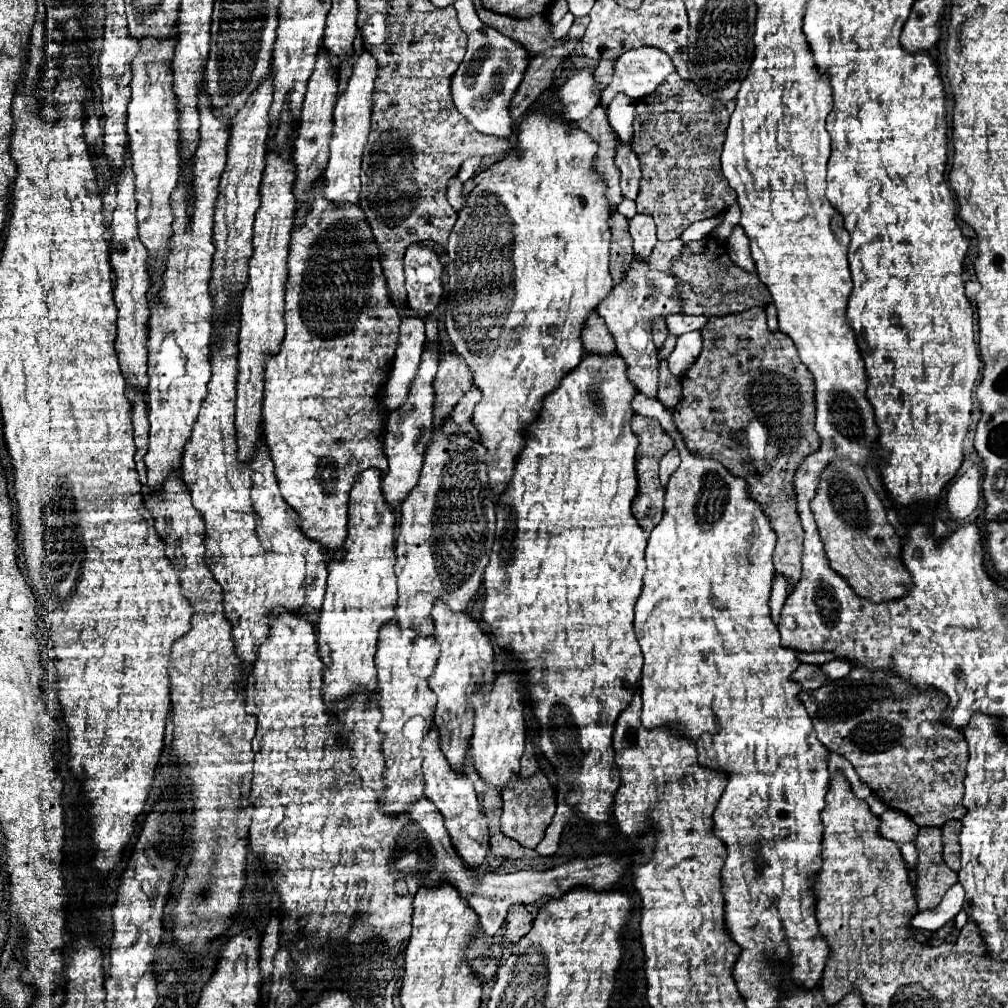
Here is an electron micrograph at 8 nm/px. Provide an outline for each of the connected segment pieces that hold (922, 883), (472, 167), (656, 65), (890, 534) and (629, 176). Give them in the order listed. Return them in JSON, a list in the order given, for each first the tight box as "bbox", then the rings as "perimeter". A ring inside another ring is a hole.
[{"bbox":[915,827,957,911],"perimeter":[[[921,827],[915,839],[919,861],[915,871],[915,901],[919,911],[935,909],[945,891],[957,883],[957,873],[951,871],[941,857],[941,829]]]},{"bbox":[457,156,481,183],"perimeter":[[[474,156],[470,157],[469,159],[465,160],[457,174],[458,178],[465,183],[469,179],[475,176],[476,171],[480,167],[481,163],[481,157],[480,156]]]},{"bbox":[602,47,675,109],"perimeter":[[[639,47],[621,55],[615,63],[615,73],[610,84],[610,93],[602,98],[605,109],[617,93],[625,93],[633,99],[651,95],[667,75],[675,71],[671,57],[657,47]]]},{"bbox":[811,459,913,601],"perimeter":[[[845,459],[831,463],[821,475],[811,507],[827,559],[831,567],[851,583],[853,591],[873,601],[895,599],[909,591],[909,583],[913,581],[901,563],[899,537],[889,525],[885,507],[861,467],[853,467]]]},{"bbox":[615,137,641,199],"perimeter":[[[617,137],[617,149],[615,149],[615,165],[621,171],[623,197],[637,199],[639,181],[641,181],[641,163],[637,153],[631,149],[631,143],[623,143],[619,137]]]}]

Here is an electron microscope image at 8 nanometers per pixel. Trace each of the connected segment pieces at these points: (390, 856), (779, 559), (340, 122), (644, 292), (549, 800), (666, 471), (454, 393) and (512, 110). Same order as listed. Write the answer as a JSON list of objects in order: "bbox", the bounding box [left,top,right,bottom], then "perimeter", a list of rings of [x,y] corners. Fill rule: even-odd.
[{"bbox":[249,607,651,989],"perimeter":[[[277,607],[273,611],[273,615],[269,615],[269,635],[265,639],[265,643],[259,647],[257,651],[257,659],[255,663],[251,665],[251,673],[249,677],[253,679],[253,689],[255,689],[255,695],[253,695],[253,707],[249,709],[249,713],[257,715],[257,733],[251,741],[253,745],[253,753],[255,753],[255,769],[253,769],[253,785],[251,785],[251,803],[253,803],[253,819],[251,819],[251,829],[249,829],[249,841],[251,841],[251,849],[257,857],[261,857],[265,863],[267,863],[267,871],[271,873],[271,879],[281,895],[281,903],[285,907],[285,919],[281,923],[281,933],[283,933],[283,941],[281,943],[287,943],[289,939],[297,937],[297,929],[299,933],[307,935],[309,937],[309,943],[307,943],[307,949],[303,953],[297,953],[293,951],[293,959],[295,959],[295,967],[293,967],[293,981],[295,981],[295,987],[299,989],[309,989],[309,985],[305,983],[305,977],[309,979],[317,979],[321,977],[321,973],[325,973],[327,969],[331,969],[331,959],[329,959],[329,951],[323,951],[321,945],[327,941],[327,939],[347,939],[349,943],[367,943],[371,941],[373,937],[379,937],[383,941],[387,941],[389,949],[391,951],[401,951],[405,945],[399,945],[399,943],[407,943],[409,939],[409,931],[411,931],[411,915],[413,915],[413,897],[417,893],[419,887],[431,887],[431,885],[439,885],[443,879],[449,881],[453,887],[459,889],[459,893],[469,901],[469,905],[477,911],[477,915],[481,917],[481,929],[487,937],[495,937],[497,931],[503,927],[503,921],[505,921],[505,915],[507,915],[507,909],[509,905],[513,903],[533,903],[537,899],[541,899],[543,895],[549,895],[549,897],[557,897],[561,895],[561,891],[569,891],[569,887],[577,887],[581,883],[585,883],[585,887],[613,887],[621,877],[623,873],[631,867],[631,861],[637,857],[641,861],[647,861],[651,857],[651,849],[643,849],[643,853],[639,855],[631,855],[631,857],[625,857],[625,855],[615,855],[615,853],[601,853],[601,855],[595,855],[595,857],[589,857],[589,859],[573,859],[565,865],[559,865],[555,869],[547,869],[547,871],[535,871],[535,869],[527,869],[527,871],[515,871],[515,873],[493,873],[493,871],[475,871],[475,869],[469,869],[461,855],[457,853],[457,849],[453,847],[449,835],[447,835],[447,829],[443,825],[443,819],[441,819],[441,813],[437,811],[437,807],[421,797],[419,801],[413,801],[411,803],[411,809],[407,813],[399,813],[399,815],[385,815],[381,813],[381,797],[385,795],[387,791],[387,785],[383,783],[383,771],[385,771],[385,757],[383,757],[383,751],[381,751],[381,743],[383,743],[383,737],[381,737],[381,731],[377,727],[379,723],[379,717],[381,717],[381,707],[379,707],[379,691],[367,691],[361,689],[357,691],[355,695],[347,695],[347,699],[339,699],[335,703],[335,709],[329,709],[329,703],[323,699],[323,671],[325,671],[325,663],[319,655],[319,647],[317,647],[317,627],[315,623],[309,619],[309,615],[301,609],[301,611],[281,611],[281,607]]]},{"bbox":[673,307,821,589],"perimeter":[[[753,307],[741,313],[729,313],[723,317],[711,317],[709,323],[701,329],[703,335],[703,351],[693,363],[693,367],[681,377],[683,397],[673,409],[673,421],[683,433],[683,439],[695,455],[709,455],[719,463],[725,463],[729,471],[737,477],[745,477],[749,483],[749,495],[761,501],[765,513],[769,515],[771,527],[777,533],[777,547],[773,553],[775,571],[787,575],[789,589],[797,583],[801,575],[801,551],[803,551],[803,527],[797,515],[795,487],[793,477],[807,455],[815,453],[821,447],[821,439],[815,431],[815,385],[811,371],[801,363],[795,343],[789,335],[781,331],[769,331],[767,317],[763,307]],[[707,379],[717,381],[717,387],[707,389]],[[759,419],[769,433],[769,451],[761,463],[745,459],[745,431],[747,425]]]},{"bbox":[325,51,377,203],"perimeter":[[[361,51],[353,63],[351,77],[347,81],[345,91],[339,95],[335,105],[335,127],[331,137],[331,155],[325,169],[325,199],[333,203],[357,203],[359,201],[359,173],[361,173],[361,157],[367,137],[371,133],[371,109],[373,109],[373,87],[377,79],[377,59],[369,51]]]},{"bbox":[597,237,685,395],"perimeter":[[[677,237],[671,241],[657,241],[651,255],[647,259],[633,257],[629,269],[625,271],[623,279],[611,287],[609,295],[599,303],[597,313],[603,315],[617,351],[629,365],[629,379],[633,381],[635,389],[645,395],[657,395],[657,347],[653,345],[651,325],[655,317],[667,317],[681,313],[681,293],[679,293],[679,279],[671,273],[671,265],[685,243]]]},{"bbox":[501,771,557,849],"perimeter":[[[537,771],[535,775],[521,779],[511,777],[513,787],[511,789],[503,789],[503,813],[501,813],[501,829],[507,837],[519,841],[523,847],[535,849],[539,845],[539,841],[545,835],[545,829],[549,827],[555,809],[557,809],[557,799],[555,799],[555,789],[547,777],[545,771]]]},{"bbox":[659,447,681,485],"perimeter":[[[673,447],[669,453],[663,455],[663,459],[661,459],[661,469],[659,469],[659,479],[661,479],[663,485],[667,483],[669,475],[679,467],[679,463],[681,463],[681,459],[679,459],[679,451],[677,451],[675,447]]]},{"bbox":[433,351,473,423],"perimeter":[[[455,351],[443,353],[443,357],[439,361],[437,377],[433,381],[433,387],[435,387],[435,423],[441,423],[441,419],[449,419],[457,401],[471,387],[471,381],[473,381],[473,375],[471,375],[465,359]]]},{"bbox":[509,39,577,123],"perimeter":[[[577,39],[567,41],[565,45],[547,49],[529,61],[529,67],[525,71],[525,79],[521,81],[517,93],[511,101],[511,107],[509,107],[509,115],[511,115],[513,123],[517,123],[521,119],[521,115],[527,111],[527,107],[551,85],[553,71],[559,67],[559,63],[565,57],[571,55],[575,43],[577,43]]]}]

